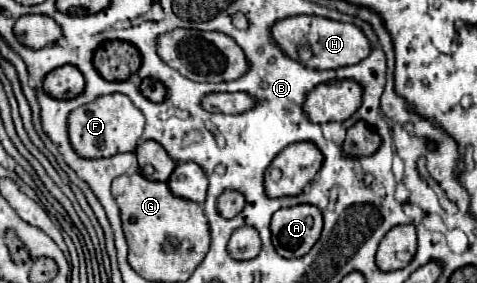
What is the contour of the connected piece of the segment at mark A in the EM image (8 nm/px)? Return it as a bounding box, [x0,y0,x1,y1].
[272,204,322,258]

